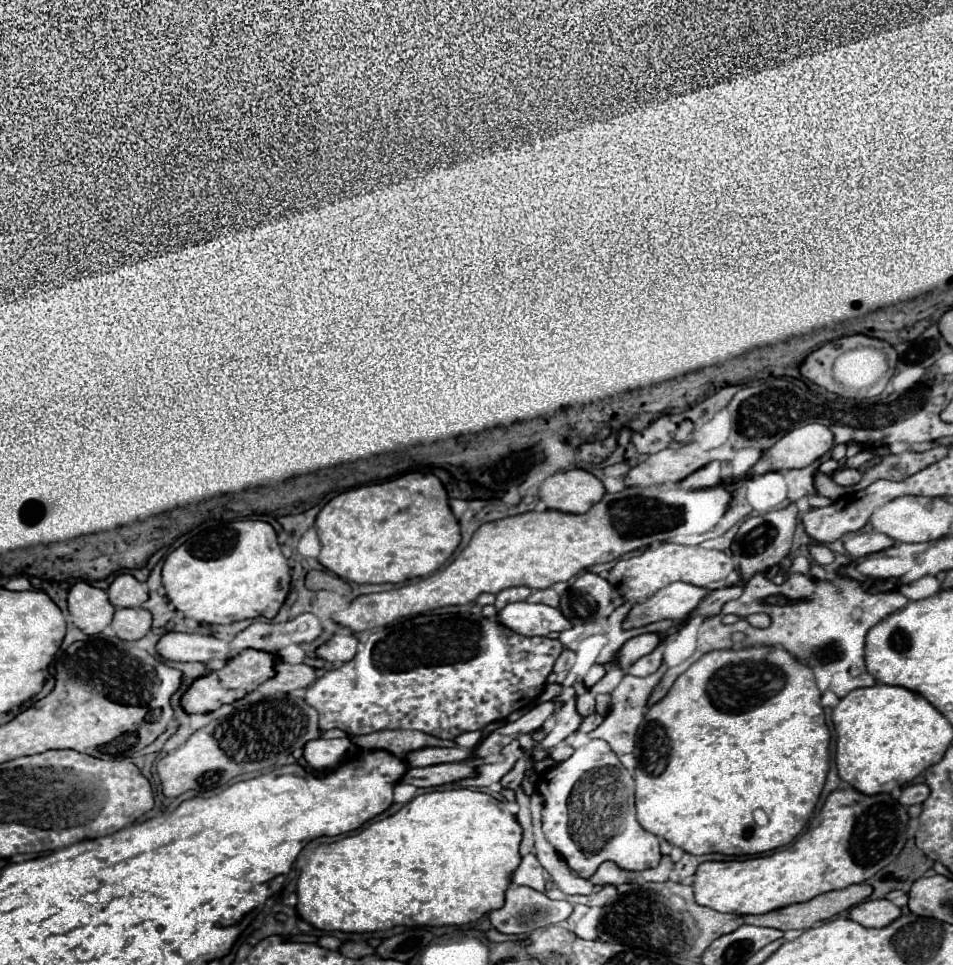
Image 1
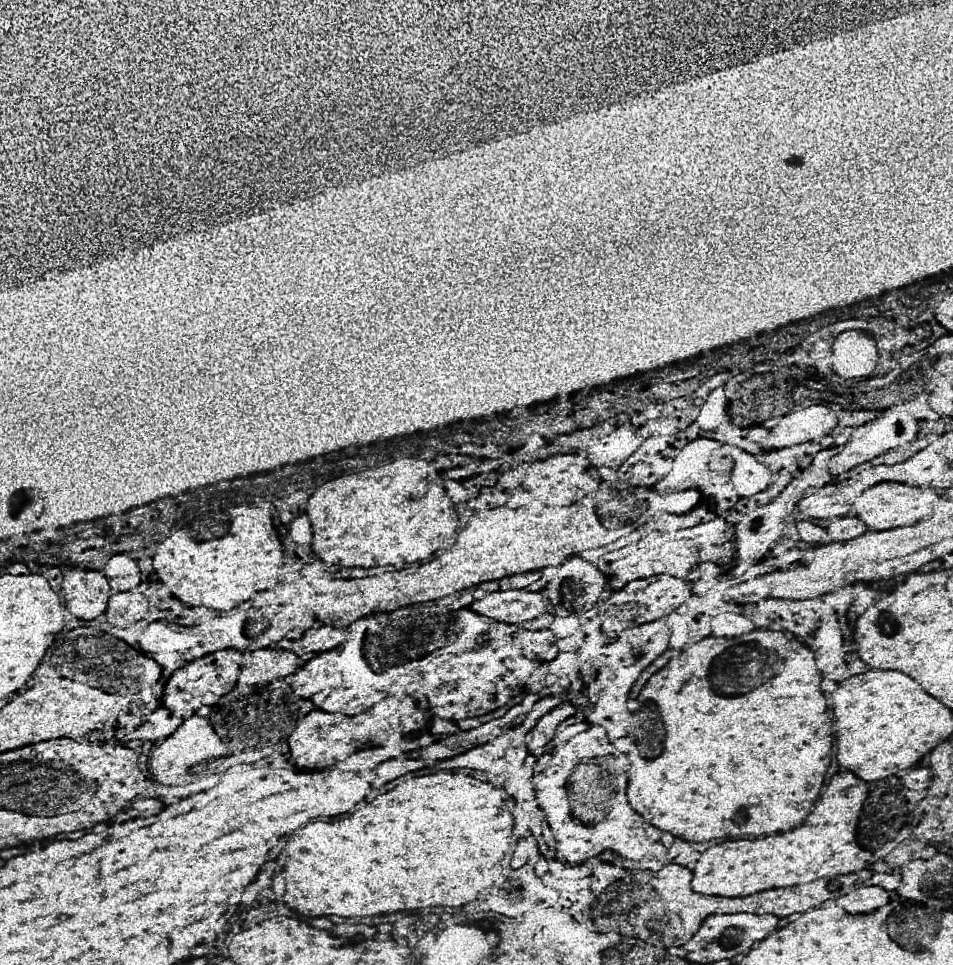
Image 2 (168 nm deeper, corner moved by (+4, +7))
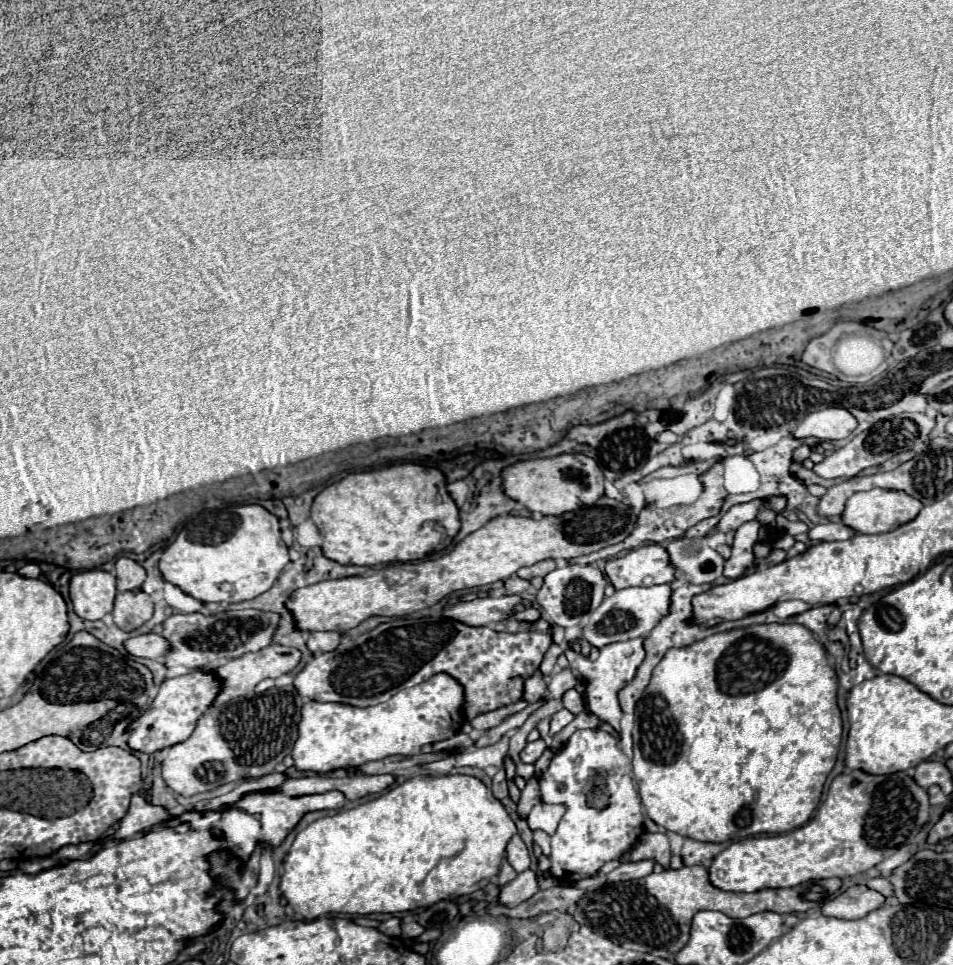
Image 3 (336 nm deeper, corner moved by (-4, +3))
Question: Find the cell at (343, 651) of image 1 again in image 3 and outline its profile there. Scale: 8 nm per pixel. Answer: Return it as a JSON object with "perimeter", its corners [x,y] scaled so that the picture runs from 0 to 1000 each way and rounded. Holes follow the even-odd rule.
{"perimeter":[[[326,655],[322,661],[322,672],[331,676],[349,676],[358,665],[356,655]]]}

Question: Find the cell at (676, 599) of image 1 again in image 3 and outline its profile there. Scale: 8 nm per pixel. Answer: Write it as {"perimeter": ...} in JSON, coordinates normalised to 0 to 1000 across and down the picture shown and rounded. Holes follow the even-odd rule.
{"perimeter":[[[692,605],[692,607],[666,607],[666,609],[654,609],[647,611],[641,620],[635,620],[631,628],[618,638],[616,647],[610,651],[612,661],[626,672],[633,672],[635,667],[641,665],[652,665],[652,663],[662,663],[668,659],[681,657],[698,636],[702,636],[702,624],[704,624],[704,607],[702,605]]]}

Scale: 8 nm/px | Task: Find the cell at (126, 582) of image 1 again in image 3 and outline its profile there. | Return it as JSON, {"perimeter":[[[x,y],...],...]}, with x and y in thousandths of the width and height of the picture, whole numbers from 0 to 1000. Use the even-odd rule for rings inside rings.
{"perimeter":[[[125,578],[121,582],[121,597],[123,597],[123,611],[146,611],[152,603],[152,591],[137,578]]]}

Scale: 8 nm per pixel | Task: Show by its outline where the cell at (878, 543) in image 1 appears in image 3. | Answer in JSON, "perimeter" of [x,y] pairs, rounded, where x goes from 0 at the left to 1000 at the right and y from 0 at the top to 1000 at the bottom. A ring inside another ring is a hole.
{"perimeter":[[[870,541],[870,543],[861,543],[861,545],[855,545],[853,549],[849,549],[849,558],[855,560],[855,562],[868,562],[868,560],[891,560],[899,555],[899,551],[891,545],[887,545],[885,541]]]}

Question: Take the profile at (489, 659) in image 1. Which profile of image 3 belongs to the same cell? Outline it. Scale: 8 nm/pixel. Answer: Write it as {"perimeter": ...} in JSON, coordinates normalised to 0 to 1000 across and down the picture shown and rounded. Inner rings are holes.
{"perimeter":[[[467,638],[414,640],[370,663],[360,663],[349,676],[331,678],[307,709],[324,725],[385,734],[465,696],[486,711],[486,740],[496,746],[503,740],[545,727],[551,705],[566,694],[578,667],[576,655],[519,655],[511,649],[488,649]]]}

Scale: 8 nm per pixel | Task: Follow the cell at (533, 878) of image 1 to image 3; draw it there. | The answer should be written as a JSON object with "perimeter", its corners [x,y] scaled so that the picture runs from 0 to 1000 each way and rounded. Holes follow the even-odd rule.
{"perimeter":[[[540,864],[536,868],[536,873],[532,875],[532,889],[534,889],[536,897],[540,899],[540,904],[551,904],[557,899],[557,893],[559,893],[557,883],[553,881],[553,877],[545,868],[545,864]]]}

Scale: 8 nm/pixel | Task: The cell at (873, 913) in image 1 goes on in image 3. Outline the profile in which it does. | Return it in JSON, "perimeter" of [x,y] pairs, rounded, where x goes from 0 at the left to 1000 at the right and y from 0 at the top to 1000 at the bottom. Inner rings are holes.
{"perimeter":[[[895,918],[880,926],[878,931],[864,937],[861,945],[866,949],[874,951],[887,951],[887,953],[901,953],[908,951],[912,945],[924,941],[929,937],[929,928],[920,922],[914,922],[910,918]]]}

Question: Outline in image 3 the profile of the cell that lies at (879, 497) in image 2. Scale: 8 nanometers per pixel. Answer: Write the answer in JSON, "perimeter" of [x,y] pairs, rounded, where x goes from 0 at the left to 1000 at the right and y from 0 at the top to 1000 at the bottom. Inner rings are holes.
{"perimeter":[[[916,506],[912,510],[899,510],[895,512],[889,522],[887,522],[887,531],[885,531],[885,543],[893,545],[895,549],[899,549],[901,553],[922,553],[922,551],[933,551],[939,549],[941,545],[948,545],[950,541],[956,541],[958,537],[962,537],[962,533],[966,531],[969,520],[943,510],[943,508],[929,508],[929,506]]]}

